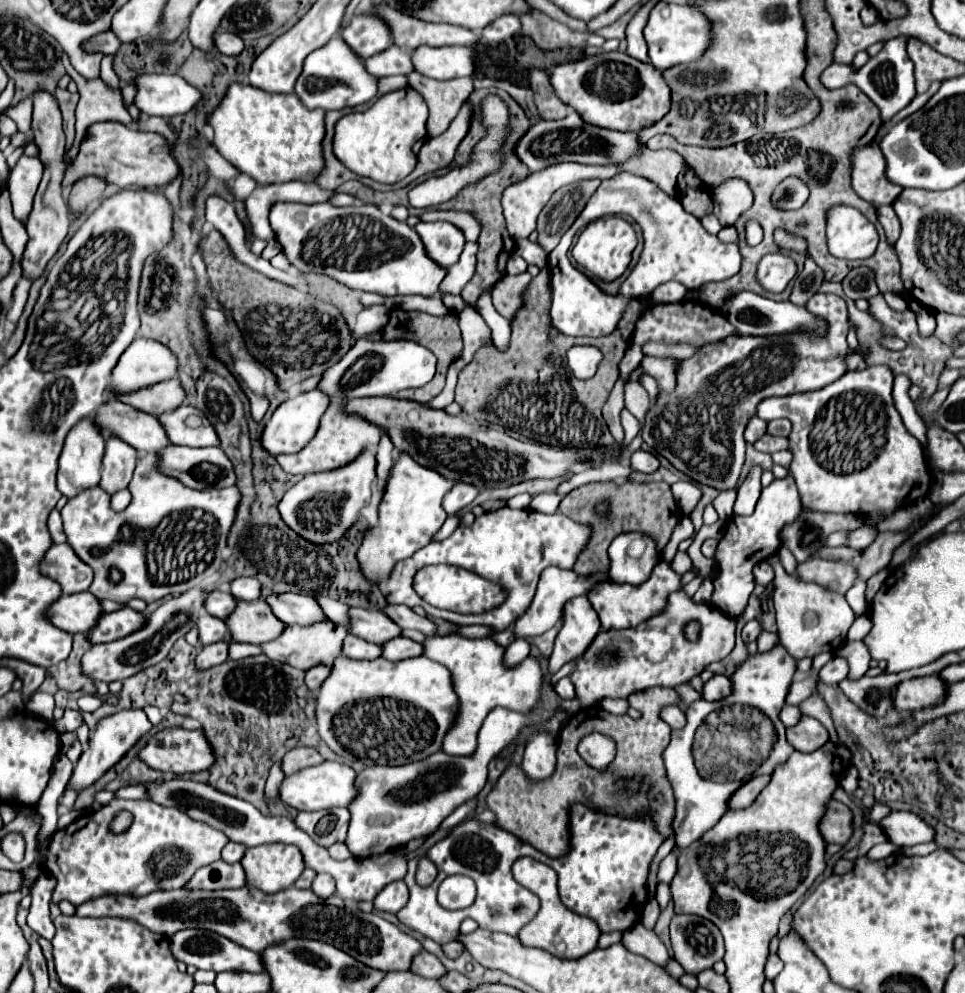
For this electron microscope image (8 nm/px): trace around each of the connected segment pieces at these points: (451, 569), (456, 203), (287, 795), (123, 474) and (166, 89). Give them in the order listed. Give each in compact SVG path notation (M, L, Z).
M427 565L427 567L423 567L415 575L413 589L427 603L441 607L441 609L459 611L459 613L483 613L487 609L493 609L495 605L499 605L505 599L505 593L499 585L495 585L495 583L491 583L467 569L459 569L455 565Z
M511 161L507 163L505 171L499 171L491 177L485 177L483 181L479 181L477 185L473 187L465 187L453 201L441 205L441 209L461 209L461 211L469 211L473 213L481 225L483 225L483 231L481 231L481 237L479 237L479 253L477 253L477 271L473 275L473 279L467 283L467 289L463 289L463 299L473 305L479 297L479 293L483 289L487 289L489 285L493 285L495 281L499 281L503 275L505 275L505 243L503 243L503 235L507 235L507 229L505 229L505 219L503 219L503 213L501 211L501 189L511 185Z
M323 761L321 765L301 769L295 775L285 777L281 783L281 799L299 811L349 807L349 803L357 797L357 793L359 789L355 787L355 771L349 765L335 761Z
M105 437L105 457L101 469L101 487L107 493L125 489L131 481L137 463L137 453L119 437Z
M141 75L135 79L139 91L135 105L139 111L159 117L175 117L189 113L199 103L199 89L179 75Z

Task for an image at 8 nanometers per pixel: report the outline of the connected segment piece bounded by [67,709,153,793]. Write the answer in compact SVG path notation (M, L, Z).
M119 711L115 715L109 715L105 719L99 721L95 733L91 735L91 741L89 741L89 747L83 751L83 755L79 757L75 769L73 769L73 775L69 779L69 785L71 789L75 789L77 793L85 791L89 785L93 785L99 777L103 777L113 765L117 765L121 761L121 757L143 737L151 731L151 723L147 719L147 715L143 711Z

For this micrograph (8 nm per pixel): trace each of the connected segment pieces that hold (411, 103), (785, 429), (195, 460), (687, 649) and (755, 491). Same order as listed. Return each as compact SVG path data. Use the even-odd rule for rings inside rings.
M399 89L377 99L369 109L349 113L335 125L333 149L337 159L359 177L381 183L395 183L407 177L417 165L417 153L427 139L427 105L423 97L411 89Z
M775 419L769 423L769 429L767 429L771 435L783 435L787 437L789 431L791 431L791 421L785 421L785 419Z
M169 445L167 449L163 449L159 453L159 457L163 457L163 473L169 473L171 477L179 479L183 485L203 491L203 489L211 489L211 487L231 487L237 483L237 475L235 475L235 467L231 463L229 457L225 457L221 447L205 447L205 449L193 449L193 447L177 447L177 445Z
M681 589L669 597L665 611L655 619L649 619L635 629L599 631L589 649L577 661L571 673L571 681L575 685L577 701L581 707L593 707L605 697L627 699L631 693L653 685L677 687L687 683L707 665L725 659L733 647L735 619L719 613L719 609L709 603L695 603ZM691 619L701 623L701 635L695 643L689 643L683 637L683 625Z
M755 467L755 469L751 469L751 473L747 475L747 479L739 485L739 489L737 489L737 501L735 501L735 505L733 505L733 513L741 513L741 515L753 513L755 503L757 503L759 493L761 493L759 477L761 477L761 469Z

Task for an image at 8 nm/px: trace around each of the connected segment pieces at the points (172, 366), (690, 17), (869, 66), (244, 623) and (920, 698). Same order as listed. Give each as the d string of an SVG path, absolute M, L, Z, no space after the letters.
M145 337L135 339L119 357L115 369L111 371L111 381L107 385L107 397L117 397L117 395L125 395L143 387L151 387L157 385L157 381L167 381L177 377L177 359L171 353L171 349L167 349L163 343L159 341L151 341Z
M657 3L645 25L645 41L649 45L649 59L651 65L657 69L671 69L671 65L683 65L691 61L699 61L707 49L713 45L711 33L711 19L703 15L699 7L691 5L675 5L675 3Z
M899 35L891 41L885 43L885 47L875 55L875 57L869 57L869 61L855 69L851 63L847 65L829 65L823 75L821 75L821 83L827 87L827 89L835 89L835 87L845 87L849 83L857 85L881 111L881 117L883 121L889 121L893 115L897 115L901 109L905 109L911 99L915 97L915 77L913 77L913 61L907 59L907 41L911 37L907 35Z
M257 599L253 603L239 601L227 619L227 627L235 641L263 645L279 637L285 623L271 613L271 607L263 599Z
M939 675L909 679L897 685L895 709L897 711L921 711L939 705L947 697L947 683Z

